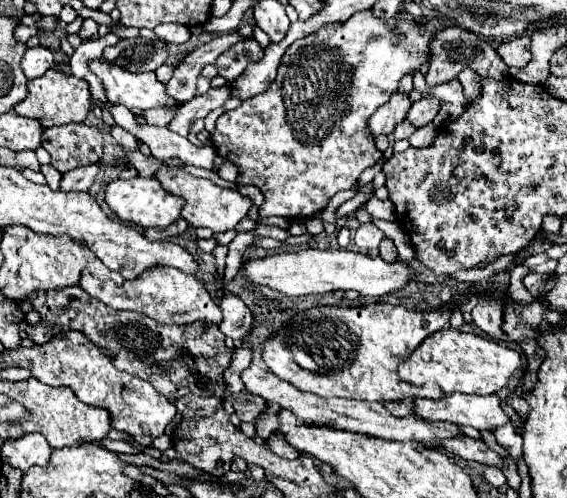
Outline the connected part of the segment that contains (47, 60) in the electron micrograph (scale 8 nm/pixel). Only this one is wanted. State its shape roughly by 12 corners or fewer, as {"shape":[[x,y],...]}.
{"shape":[[45,46],[25,50],[21,68],[25,76],[39,78],[55,68]]}

